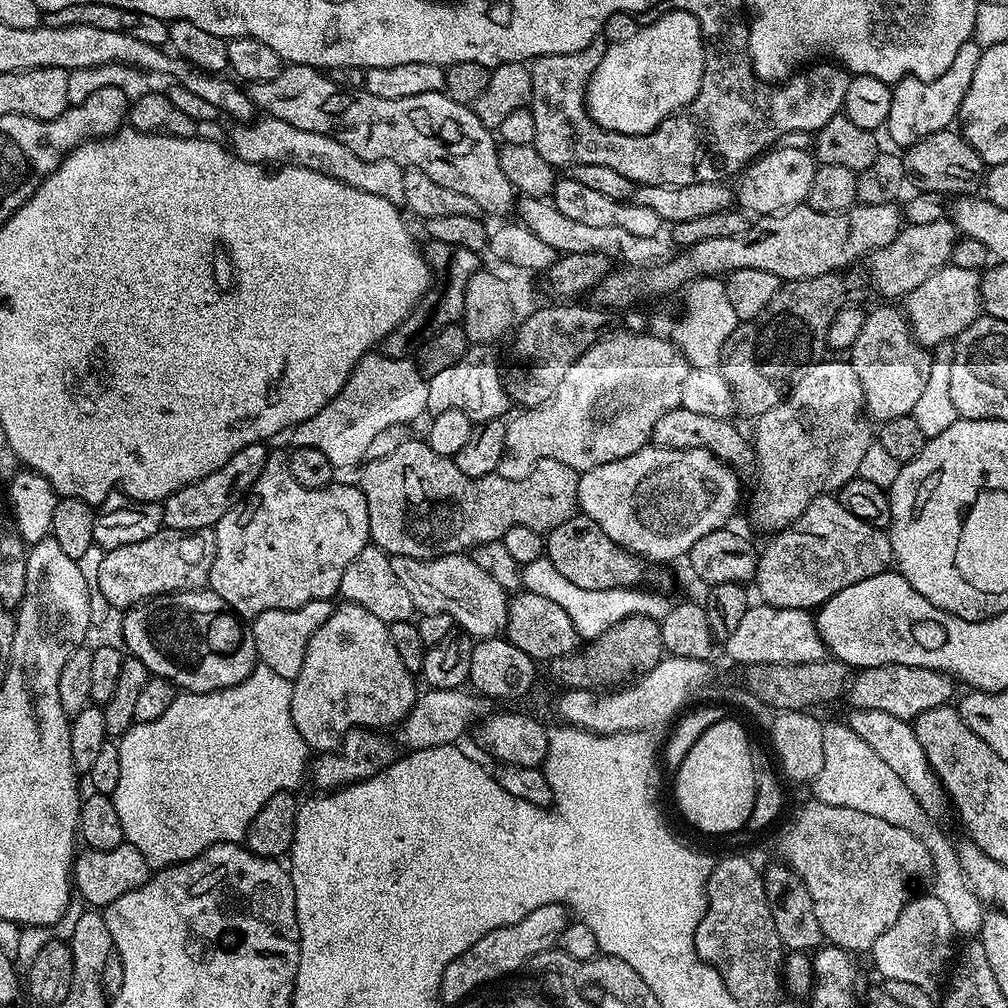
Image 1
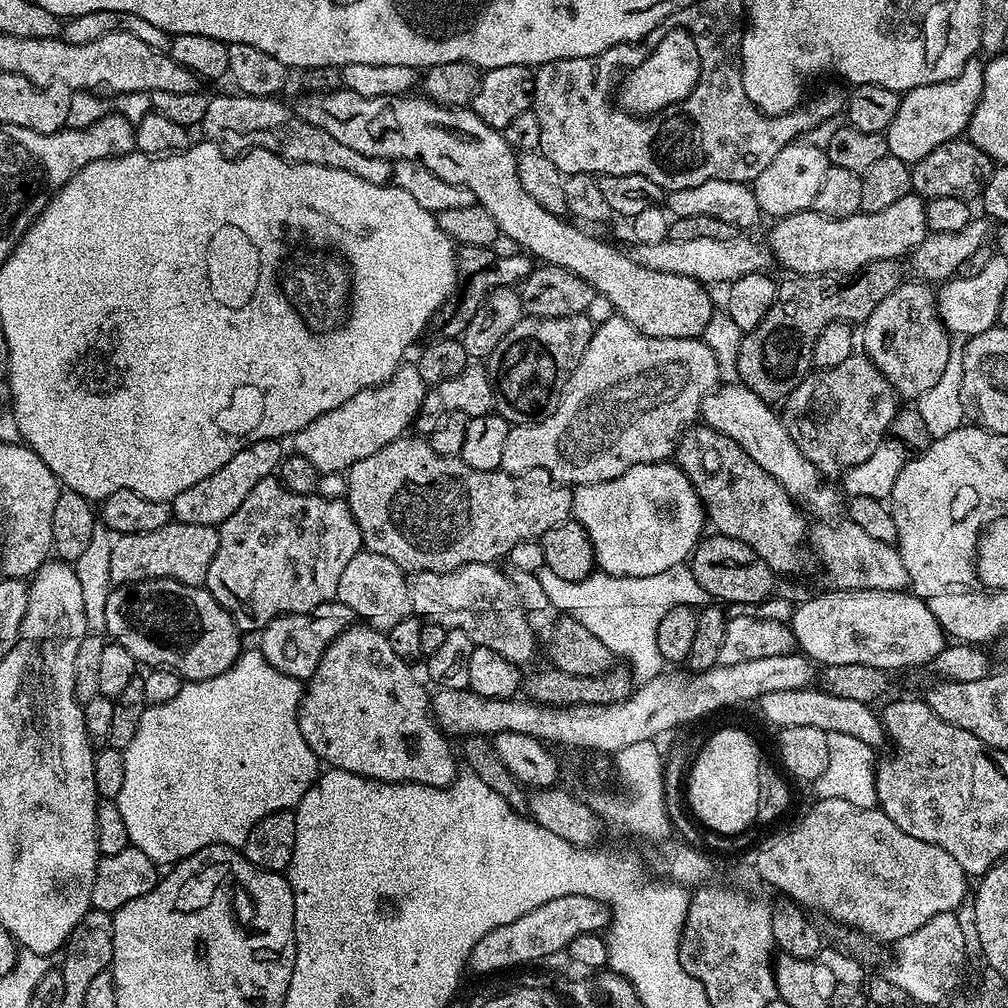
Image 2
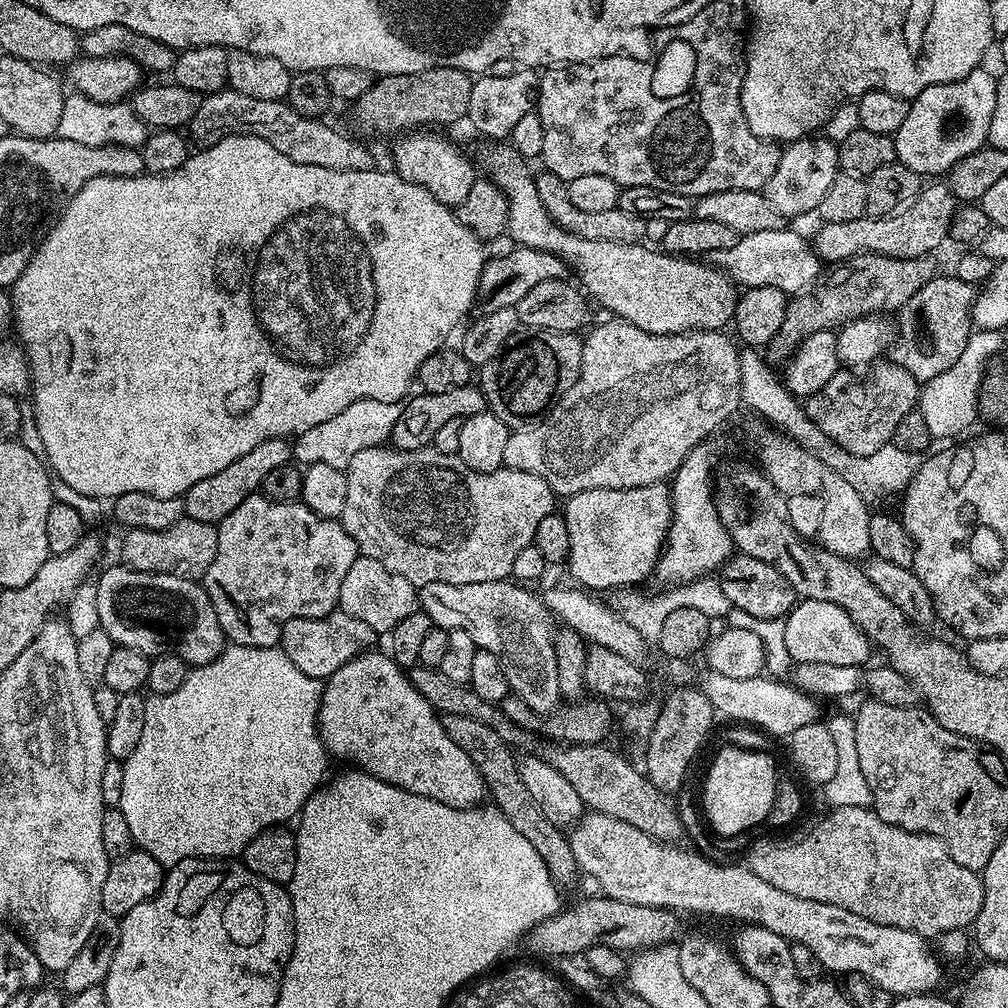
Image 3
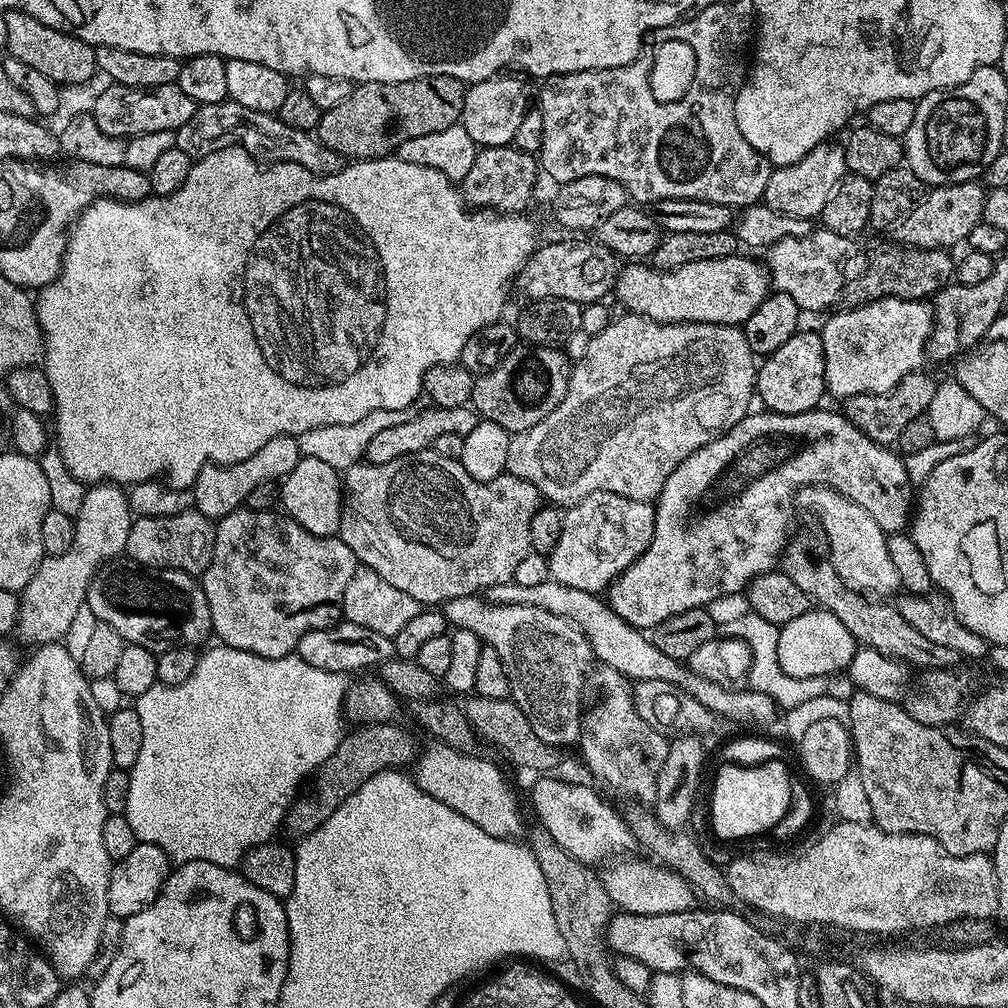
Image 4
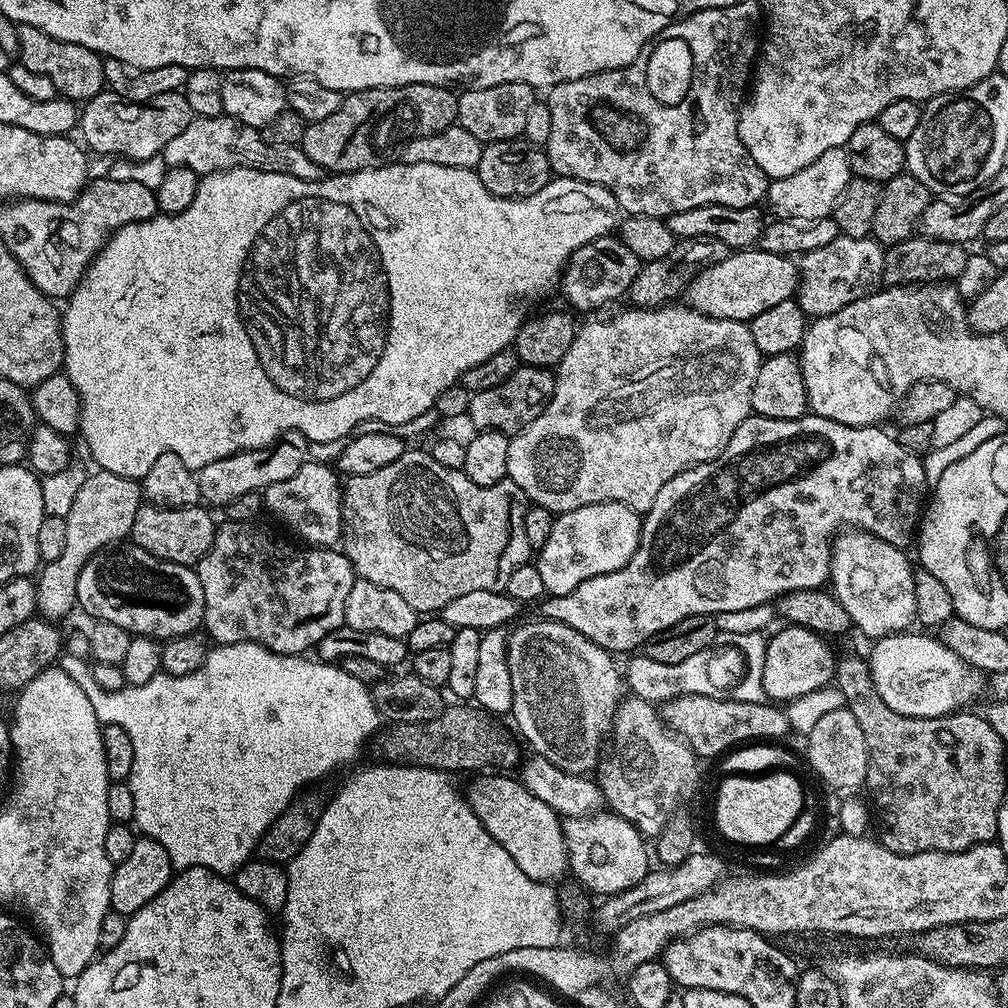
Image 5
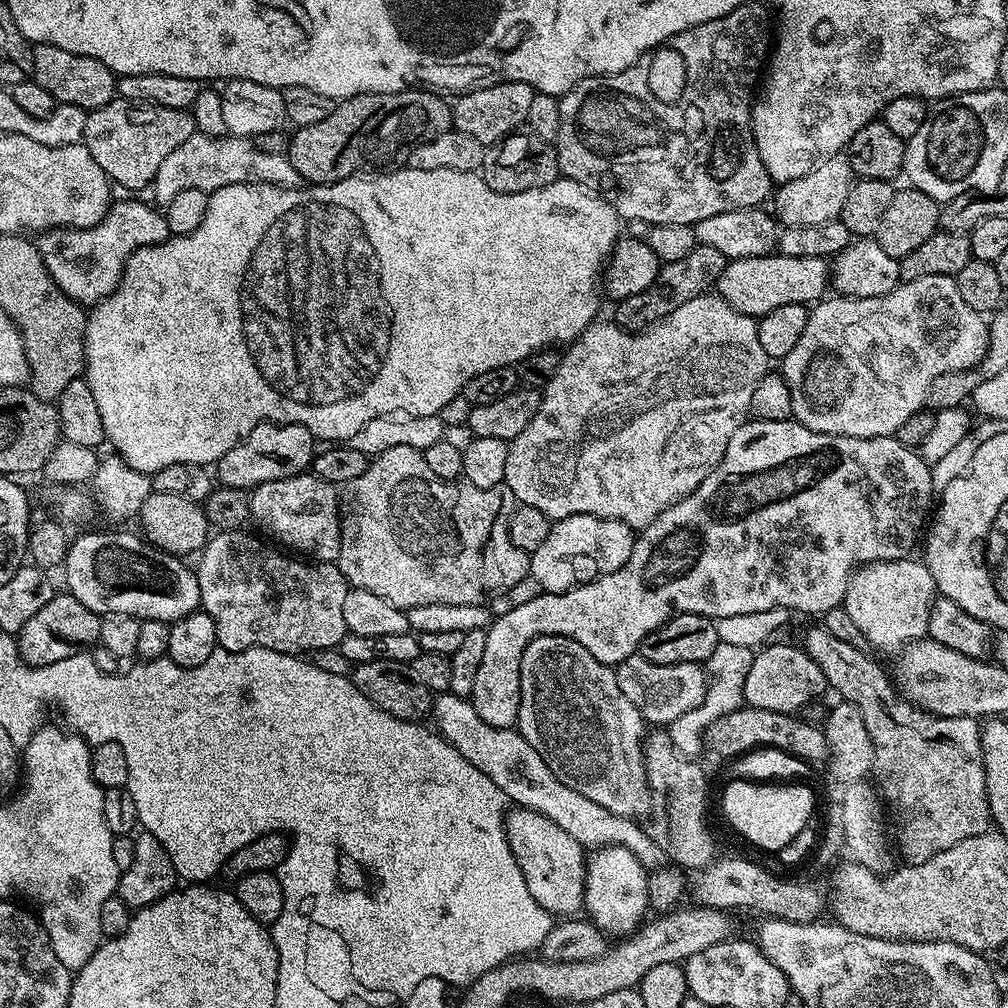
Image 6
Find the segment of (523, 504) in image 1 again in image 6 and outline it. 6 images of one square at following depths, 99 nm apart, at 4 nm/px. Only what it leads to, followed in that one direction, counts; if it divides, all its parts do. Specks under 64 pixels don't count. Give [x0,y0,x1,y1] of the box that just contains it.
[335,446,529,610]

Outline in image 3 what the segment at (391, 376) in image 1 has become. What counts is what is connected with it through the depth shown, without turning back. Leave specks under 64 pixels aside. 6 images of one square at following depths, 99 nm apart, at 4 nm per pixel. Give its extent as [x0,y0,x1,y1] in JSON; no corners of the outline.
[293,399,403,469]

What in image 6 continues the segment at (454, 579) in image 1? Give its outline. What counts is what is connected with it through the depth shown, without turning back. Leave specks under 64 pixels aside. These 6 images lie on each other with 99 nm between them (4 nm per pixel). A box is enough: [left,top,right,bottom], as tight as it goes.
[516,636,654,818]

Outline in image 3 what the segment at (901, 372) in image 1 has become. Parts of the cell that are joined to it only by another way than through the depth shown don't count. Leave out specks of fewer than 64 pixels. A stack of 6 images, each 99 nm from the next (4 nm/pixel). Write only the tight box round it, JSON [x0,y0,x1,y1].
[890,274,977,382]

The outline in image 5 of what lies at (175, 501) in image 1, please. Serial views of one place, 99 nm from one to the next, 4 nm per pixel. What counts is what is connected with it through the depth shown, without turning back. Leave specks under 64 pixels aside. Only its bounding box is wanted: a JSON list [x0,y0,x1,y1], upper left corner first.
[196,432,309,506]

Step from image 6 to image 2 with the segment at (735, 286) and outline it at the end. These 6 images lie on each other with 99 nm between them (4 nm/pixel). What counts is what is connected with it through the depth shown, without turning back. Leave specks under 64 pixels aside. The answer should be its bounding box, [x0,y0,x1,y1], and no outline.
[294,90,714,338]

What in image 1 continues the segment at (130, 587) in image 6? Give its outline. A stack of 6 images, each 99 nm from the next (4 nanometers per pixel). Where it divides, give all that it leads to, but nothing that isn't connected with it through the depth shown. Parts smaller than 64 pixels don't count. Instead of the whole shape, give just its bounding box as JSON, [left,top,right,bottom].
[123,592,258,692]

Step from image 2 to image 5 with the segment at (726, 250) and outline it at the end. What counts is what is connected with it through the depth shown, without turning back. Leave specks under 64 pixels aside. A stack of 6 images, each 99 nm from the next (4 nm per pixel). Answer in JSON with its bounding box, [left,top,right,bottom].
[798,234,884,318]

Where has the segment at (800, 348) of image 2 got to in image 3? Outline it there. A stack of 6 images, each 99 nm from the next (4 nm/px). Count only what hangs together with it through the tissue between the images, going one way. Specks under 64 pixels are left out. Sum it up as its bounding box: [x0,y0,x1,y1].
[766,252,938,366]

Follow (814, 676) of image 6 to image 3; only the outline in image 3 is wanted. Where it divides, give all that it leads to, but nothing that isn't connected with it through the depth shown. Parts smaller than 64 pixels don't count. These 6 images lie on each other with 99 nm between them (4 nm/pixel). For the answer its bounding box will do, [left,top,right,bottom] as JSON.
[784,599,870,666]

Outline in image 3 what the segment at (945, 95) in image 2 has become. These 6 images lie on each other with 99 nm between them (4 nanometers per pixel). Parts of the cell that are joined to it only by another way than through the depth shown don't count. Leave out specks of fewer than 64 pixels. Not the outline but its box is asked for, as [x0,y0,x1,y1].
[895,67,996,178]

